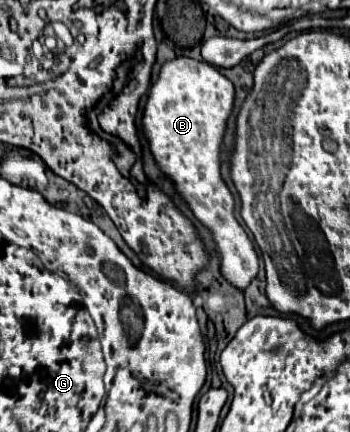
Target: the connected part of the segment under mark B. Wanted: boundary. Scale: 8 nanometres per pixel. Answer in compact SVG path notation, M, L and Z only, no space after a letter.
M177 57L161 67L159 79L151 85L143 129L161 171L175 181L195 217L213 231L221 255L221 273L229 283L245 289L259 271L259 255L235 219L235 197L221 177L221 145L233 105L235 87L225 75L205 61Z

